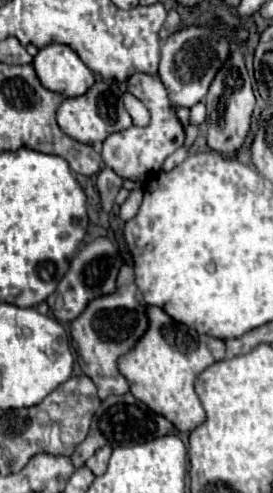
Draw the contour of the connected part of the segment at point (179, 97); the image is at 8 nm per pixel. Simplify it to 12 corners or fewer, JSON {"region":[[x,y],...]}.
{"region":[[192,25],[162,45],[158,77],[174,105],[204,101],[232,45]]}

